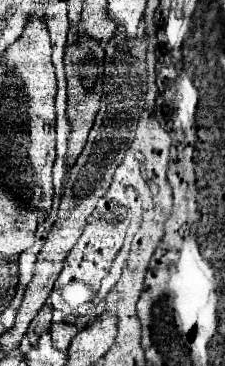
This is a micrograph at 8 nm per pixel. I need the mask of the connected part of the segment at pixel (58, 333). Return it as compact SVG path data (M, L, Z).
M52 322L52 326L50 326L50 336L58 350L68 350L70 340L76 336L76 332L78 332L78 328L68 322Z

